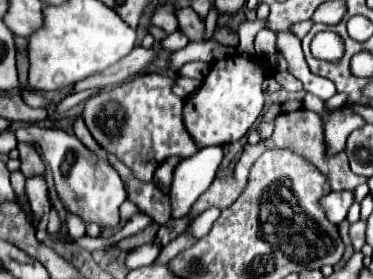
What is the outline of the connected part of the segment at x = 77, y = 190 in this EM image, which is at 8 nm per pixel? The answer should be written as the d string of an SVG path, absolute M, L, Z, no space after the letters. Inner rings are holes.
M28 124L18 128L16 140L34 142L34 144L38 142L38 146L42 148L42 156L52 170L54 188L64 210L76 214L84 222L94 222L104 230L114 230L120 226L120 206L128 200L128 196L118 172L106 160L102 160L96 152L84 146L74 134L40 128L38 124Z

